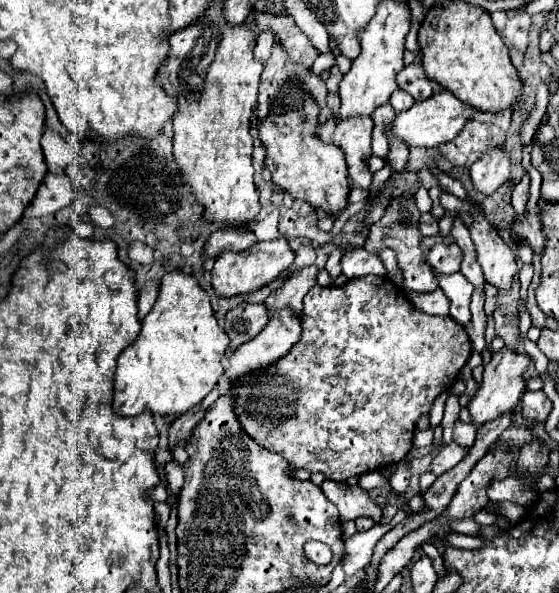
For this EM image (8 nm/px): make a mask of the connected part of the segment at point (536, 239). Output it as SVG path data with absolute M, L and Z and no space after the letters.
M525 212L519 220L521 220L521 222L515 222L515 224L511 226L509 234L511 234L511 236L517 236L517 234L525 236L527 242L531 244L533 252L541 254L543 236L541 236L541 224L539 224L539 220L537 220L537 214L527 214L527 212Z

